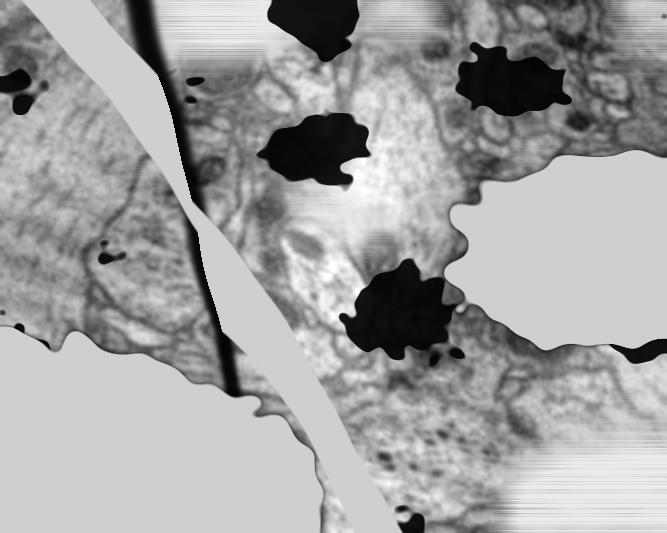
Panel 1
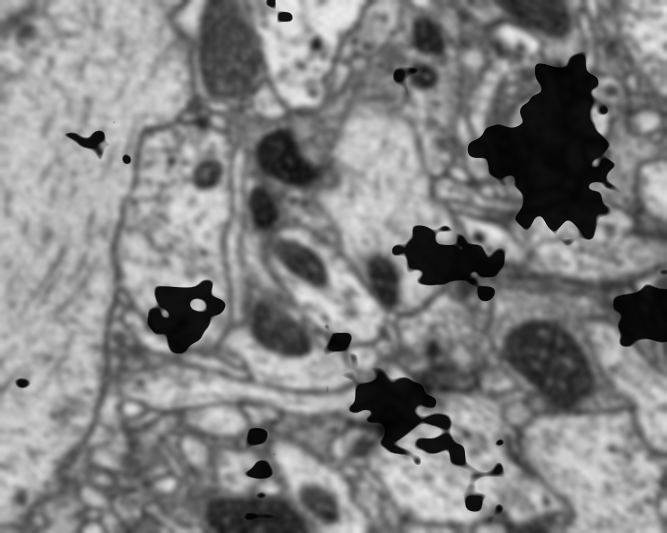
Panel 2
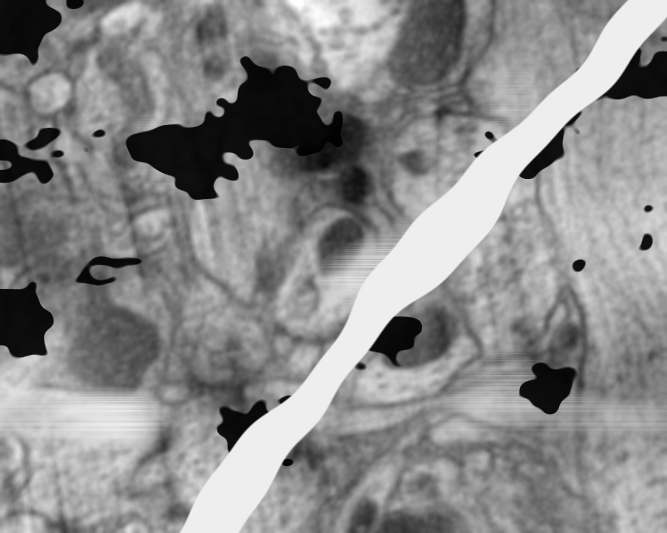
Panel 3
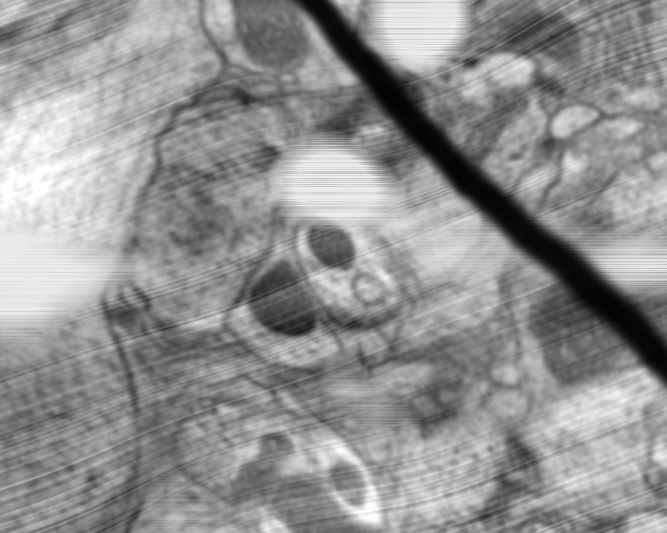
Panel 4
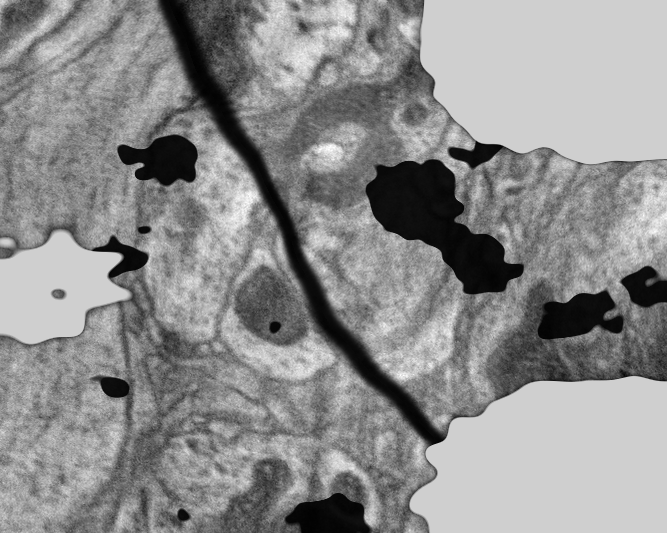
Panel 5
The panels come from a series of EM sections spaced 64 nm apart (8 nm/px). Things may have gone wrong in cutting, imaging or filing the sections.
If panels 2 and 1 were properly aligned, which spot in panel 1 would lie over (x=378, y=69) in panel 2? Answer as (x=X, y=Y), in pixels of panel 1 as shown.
(x=390, y=49)

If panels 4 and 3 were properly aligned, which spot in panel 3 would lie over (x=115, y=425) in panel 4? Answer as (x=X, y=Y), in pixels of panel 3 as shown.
(x=604, y=495)

